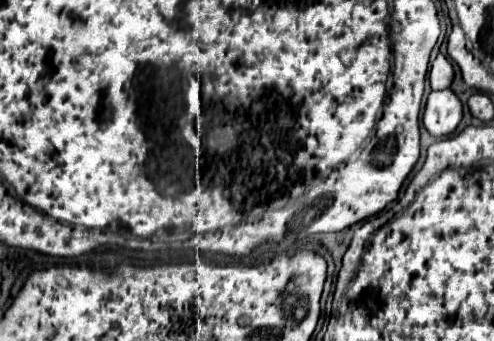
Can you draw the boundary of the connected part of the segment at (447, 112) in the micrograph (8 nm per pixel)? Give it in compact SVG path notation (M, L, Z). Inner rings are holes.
M450 88L430 92L422 122L432 136L452 134L460 124L460 120L462 120L462 104Z

